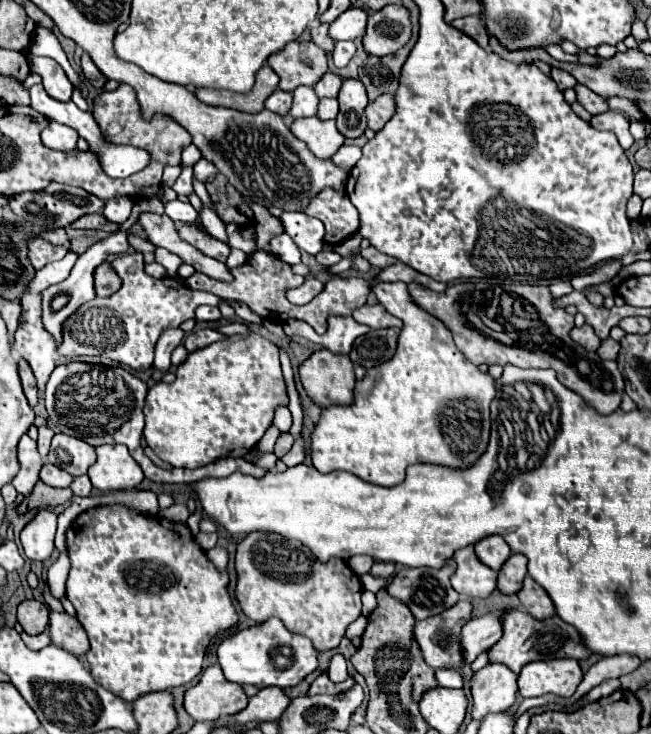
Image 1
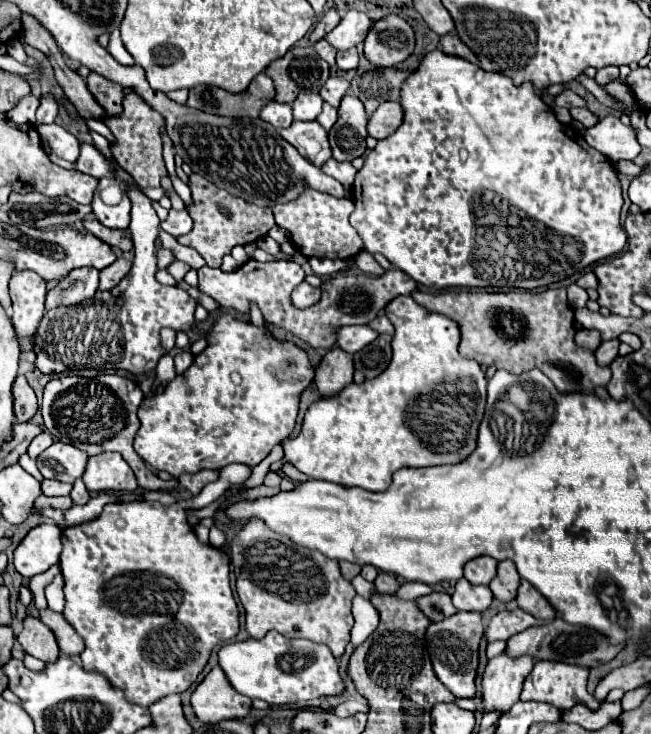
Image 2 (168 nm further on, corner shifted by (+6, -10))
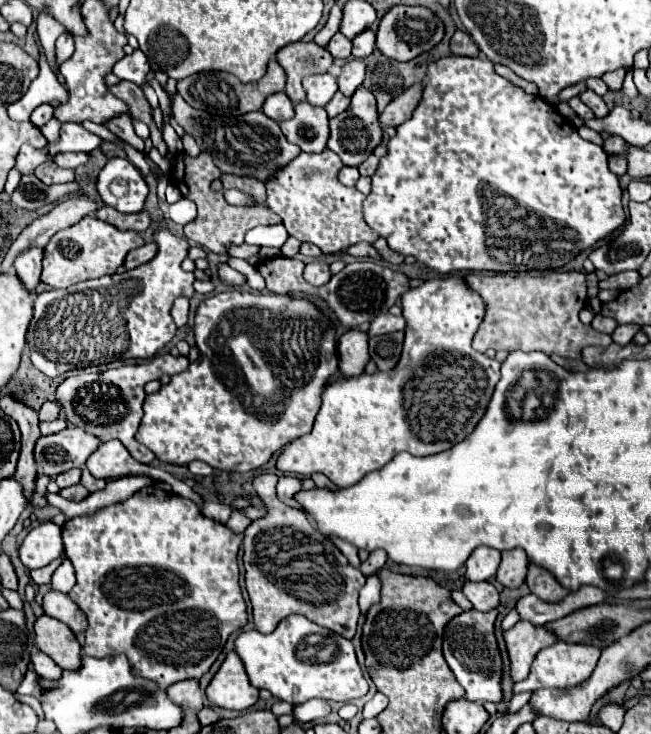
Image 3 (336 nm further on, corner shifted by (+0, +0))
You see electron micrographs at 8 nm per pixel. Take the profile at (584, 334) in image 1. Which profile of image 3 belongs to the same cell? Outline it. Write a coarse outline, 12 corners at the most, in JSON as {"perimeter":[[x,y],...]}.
{"perimeter":[[595,315],[591,327],[613,333],[617,323],[611,317]]}

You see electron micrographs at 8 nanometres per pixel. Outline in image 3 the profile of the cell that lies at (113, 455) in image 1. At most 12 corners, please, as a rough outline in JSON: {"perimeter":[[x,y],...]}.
{"perimeter":[[115,439],[99,445],[87,459],[97,479],[147,475],[155,483],[171,485],[177,495],[203,499],[187,483],[157,467],[131,457]]}

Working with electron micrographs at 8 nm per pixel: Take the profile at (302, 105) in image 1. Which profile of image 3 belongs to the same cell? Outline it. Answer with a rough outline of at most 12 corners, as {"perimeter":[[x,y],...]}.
{"perimeter":[[331,73],[303,81],[307,103],[325,107],[337,91]]}

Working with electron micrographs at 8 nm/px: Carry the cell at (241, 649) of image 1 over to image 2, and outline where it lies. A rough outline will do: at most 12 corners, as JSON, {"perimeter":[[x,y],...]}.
{"perimeter":[[289,639],[223,645],[241,695],[277,707],[345,693],[327,645]]}

